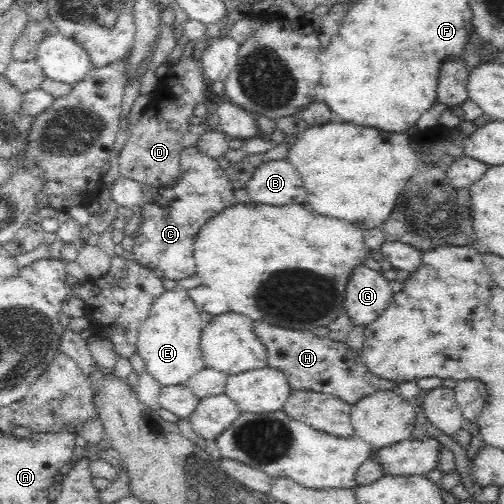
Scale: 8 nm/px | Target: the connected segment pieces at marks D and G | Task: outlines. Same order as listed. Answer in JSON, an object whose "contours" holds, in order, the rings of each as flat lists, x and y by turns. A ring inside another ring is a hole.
{"contours":[[[198,55,182,56,170,64,167,74,150,93,150,102,142,117,130,128,125,145,119,154,119,174,140,184,163,185,180,180,182,137,190,128,194,106,206,98,203,69]],[[364,265,352,271,347,282,344,310,353,327,367,327,388,308,394,292,379,271]]]}

